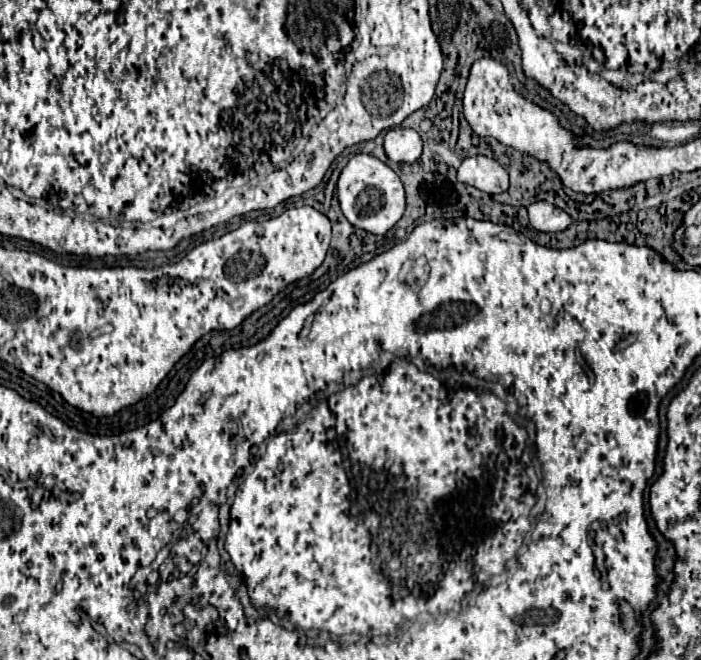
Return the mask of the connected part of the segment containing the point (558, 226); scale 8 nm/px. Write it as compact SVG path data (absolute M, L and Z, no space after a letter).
M546 201L532 203L528 207L528 217L530 217L530 225L542 233L558 233L558 231L564 231L572 223L566 211Z

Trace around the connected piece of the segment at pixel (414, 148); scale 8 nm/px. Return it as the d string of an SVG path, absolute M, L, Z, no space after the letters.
M390 129L384 135L384 151L390 161L414 163L422 155L422 139L414 129Z

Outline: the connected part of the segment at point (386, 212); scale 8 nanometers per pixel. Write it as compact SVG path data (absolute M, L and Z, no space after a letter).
M364 153L354 155L342 169L336 191L344 217L354 227L370 231L374 235L384 235L388 229L392 229L400 221L406 207L402 181L386 163L382 163L374 155L364 155Z

